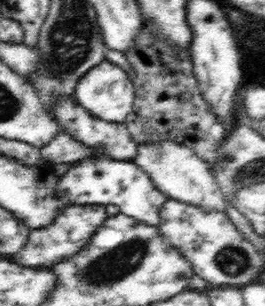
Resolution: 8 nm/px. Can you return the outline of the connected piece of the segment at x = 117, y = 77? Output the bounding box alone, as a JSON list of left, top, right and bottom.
[74,60,135,122]

